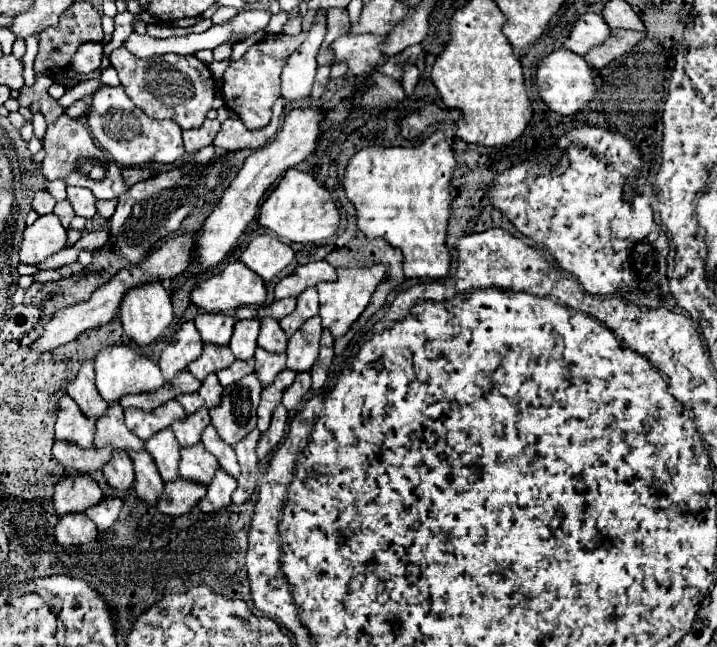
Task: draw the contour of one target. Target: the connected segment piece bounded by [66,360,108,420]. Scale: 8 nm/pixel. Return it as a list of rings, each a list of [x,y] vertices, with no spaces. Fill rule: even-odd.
[[[86,360],[80,366],[78,376],[68,384],[66,392],[78,402],[78,406],[82,408],[82,412],[88,418],[98,420],[108,408],[108,404],[102,400],[102,396],[96,390],[96,384],[94,384],[94,362],[92,360]]]

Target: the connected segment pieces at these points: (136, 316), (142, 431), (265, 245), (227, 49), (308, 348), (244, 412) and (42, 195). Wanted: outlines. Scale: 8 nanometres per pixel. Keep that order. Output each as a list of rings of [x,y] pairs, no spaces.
[[[158,280],[130,288],[120,304],[120,320],[136,344],[154,342],[172,322],[172,302],[164,284]]]
[[[170,400],[170,404],[162,404],[162,408],[154,408],[154,412],[142,412],[142,408],[126,408],[126,426],[140,438],[148,440],[152,434],[172,426],[174,420],[184,420],[186,412],[182,404]]]
[[[256,236],[248,242],[240,260],[268,282],[294,260],[294,250],[276,236]]]
[[[231,38],[223,44],[220,44],[218,48],[214,48],[212,52],[214,52],[214,60],[230,60],[230,56],[232,56],[232,46],[237,43],[243,41],[243,38]]]
[[[312,316],[310,320],[306,320],[306,324],[302,324],[302,328],[298,328],[298,332],[294,332],[294,336],[290,336],[288,340],[288,368],[294,372],[304,372],[310,370],[312,364],[318,358],[318,342],[320,342],[320,316]]]
[[[250,374],[230,384],[230,388],[224,388],[220,404],[210,408],[212,424],[226,444],[236,446],[236,442],[240,442],[248,432],[256,428],[260,390],[262,384],[258,376]]]
[[[38,190],[34,194],[34,200],[32,200],[32,208],[42,216],[42,214],[50,214],[52,208],[54,208],[56,200],[48,194],[48,190]]]

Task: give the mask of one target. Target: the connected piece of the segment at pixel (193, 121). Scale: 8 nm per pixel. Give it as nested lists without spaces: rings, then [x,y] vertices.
[[[124,46],[112,50],[110,64],[116,68],[120,84],[132,102],[146,112],[146,116],[156,120],[174,120],[184,130],[200,128],[206,120],[206,112],[212,108],[214,100],[214,78],[206,64],[202,64],[196,56],[178,56],[178,54],[162,54],[154,58],[136,58]]]

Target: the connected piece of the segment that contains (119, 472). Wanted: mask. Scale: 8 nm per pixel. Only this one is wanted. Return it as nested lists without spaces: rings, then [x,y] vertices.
[[[114,452],[110,464],[104,468],[104,476],[114,490],[126,492],[134,484],[134,466],[126,452]]]

